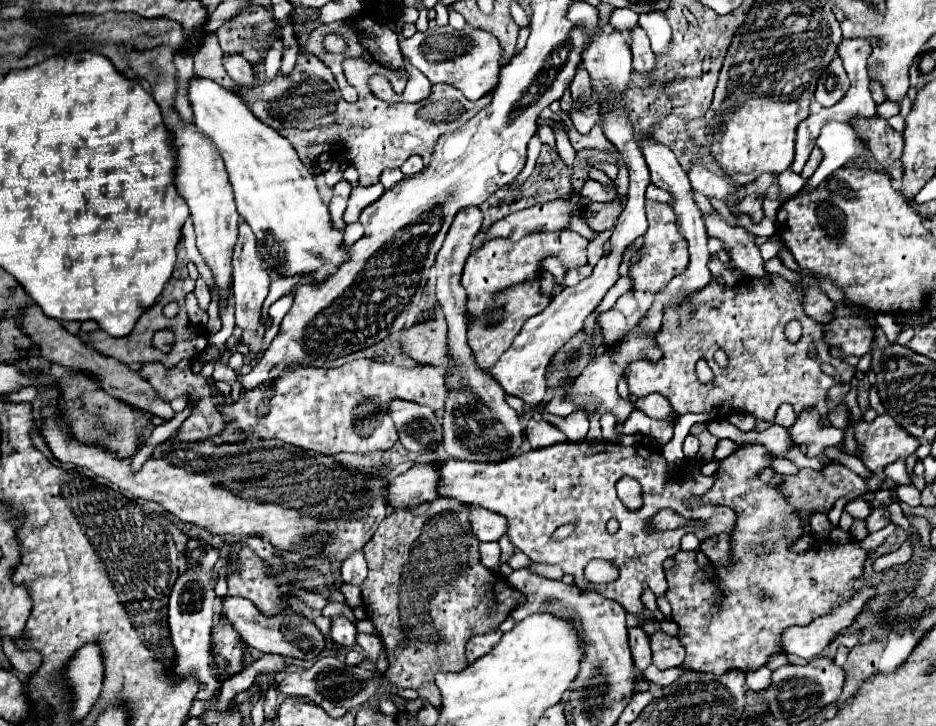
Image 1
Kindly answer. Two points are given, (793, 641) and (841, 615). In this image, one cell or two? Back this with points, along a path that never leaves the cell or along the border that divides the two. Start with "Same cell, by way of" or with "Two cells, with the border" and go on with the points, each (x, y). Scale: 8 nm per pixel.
Same cell, by way of (817, 637)

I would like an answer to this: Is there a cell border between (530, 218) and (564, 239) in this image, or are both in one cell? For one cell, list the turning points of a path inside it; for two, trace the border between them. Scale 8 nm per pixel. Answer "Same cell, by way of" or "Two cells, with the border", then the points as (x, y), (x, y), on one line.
Two cells, with the border (482, 243), (489, 242), (497, 237), (507, 238), (509, 241), (518, 241), (524, 236), (536, 232), (567, 229)

